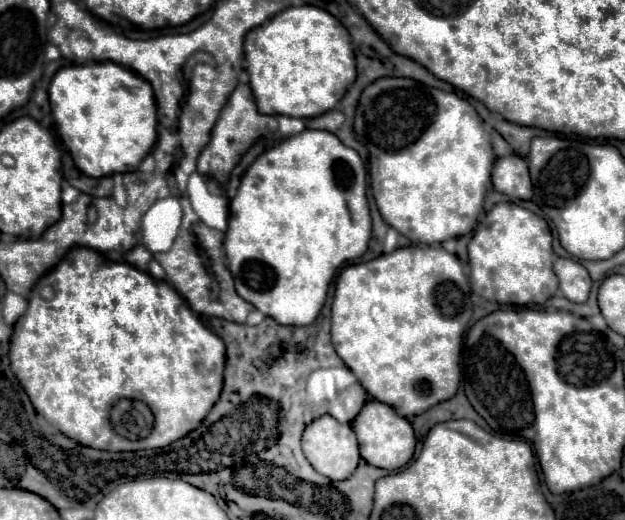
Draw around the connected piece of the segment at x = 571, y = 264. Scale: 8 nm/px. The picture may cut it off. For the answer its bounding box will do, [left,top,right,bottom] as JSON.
[553,258,591,302]

